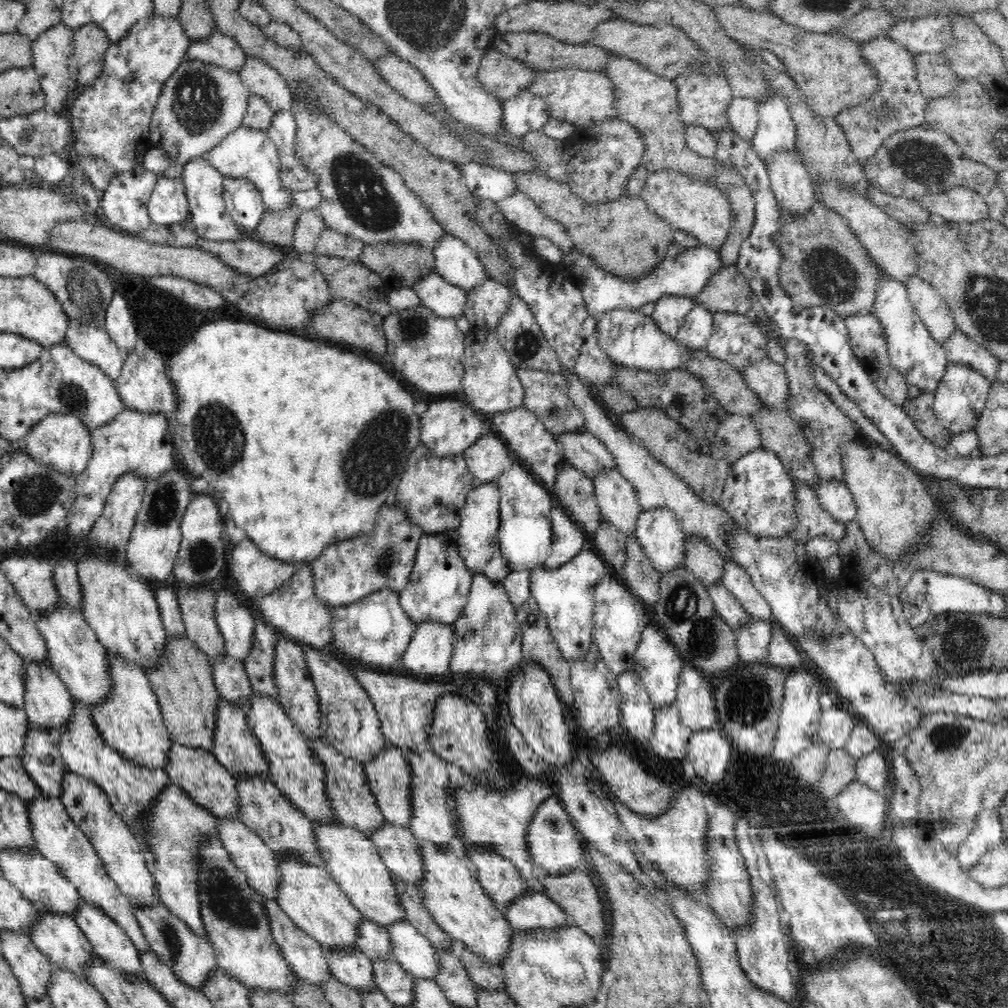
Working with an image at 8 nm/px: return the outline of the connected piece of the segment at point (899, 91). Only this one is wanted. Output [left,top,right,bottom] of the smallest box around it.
[835,36,927,164]

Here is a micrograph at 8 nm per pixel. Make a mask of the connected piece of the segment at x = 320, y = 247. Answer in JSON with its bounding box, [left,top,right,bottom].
[314,228,366,261]

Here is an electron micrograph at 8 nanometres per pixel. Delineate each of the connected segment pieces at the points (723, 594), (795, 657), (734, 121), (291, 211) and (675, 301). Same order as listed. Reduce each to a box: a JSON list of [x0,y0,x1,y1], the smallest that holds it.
[[707,584,751,629],[766,622,802,672],[728,96,759,141],[254,205,301,245],[651,295,696,339]]

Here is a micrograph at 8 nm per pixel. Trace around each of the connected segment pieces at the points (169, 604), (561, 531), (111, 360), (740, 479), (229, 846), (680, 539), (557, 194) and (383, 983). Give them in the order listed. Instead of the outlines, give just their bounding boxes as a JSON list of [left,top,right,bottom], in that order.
[[154,583,186,636],[546,507,584,569],[65,320,125,381],[719,448,796,537],[217,818,279,900],[635,508,685,574],[512,171,674,281],[372,959,414,1006]]

